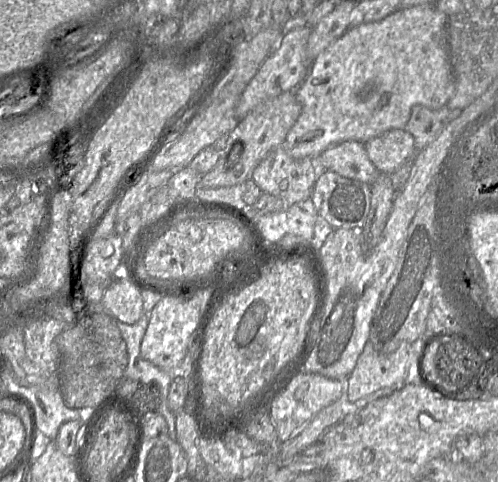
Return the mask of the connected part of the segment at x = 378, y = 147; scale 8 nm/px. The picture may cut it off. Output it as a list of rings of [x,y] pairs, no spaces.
[[[404,129],[386,131],[364,143],[364,147],[371,162],[385,174],[410,166],[418,152],[413,136]]]

